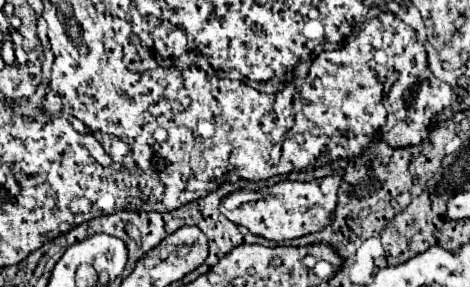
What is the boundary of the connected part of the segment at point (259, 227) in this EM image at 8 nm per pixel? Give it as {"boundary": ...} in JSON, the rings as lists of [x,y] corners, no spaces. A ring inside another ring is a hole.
{"boundary":[[[334,171],[326,177],[312,181],[280,181],[260,191],[236,191],[222,201],[220,211],[236,225],[246,227],[250,233],[272,241],[296,239],[308,233],[316,233],[330,223],[330,215],[336,209],[338,187],[342,185],[344,171]]]}

